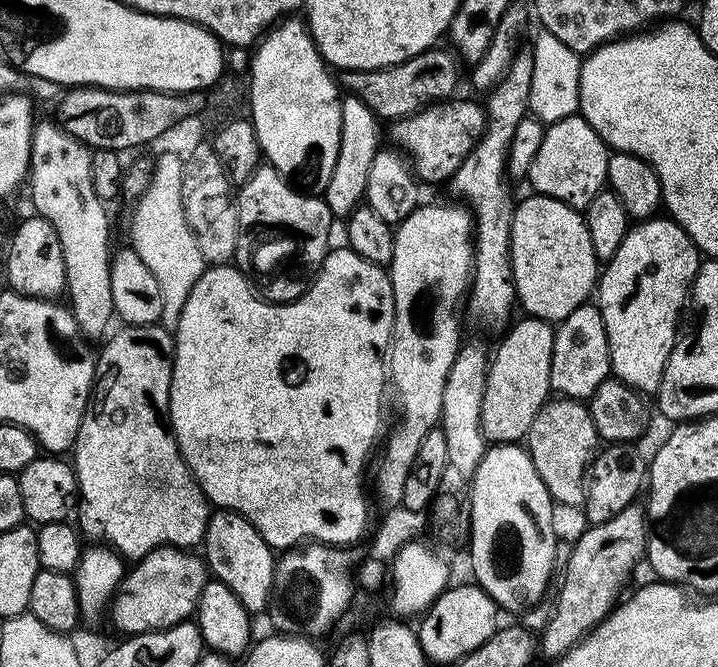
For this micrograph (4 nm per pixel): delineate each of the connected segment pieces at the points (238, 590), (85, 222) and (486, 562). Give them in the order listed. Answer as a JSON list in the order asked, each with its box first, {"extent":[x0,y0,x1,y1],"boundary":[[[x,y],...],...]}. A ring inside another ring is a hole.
[{"extent":[202,509,276,614],"boundary":[[[228,509],[211,513],[202,541],[203,548],[205,563],[213,577],[234,590],[236,597],[250,614],[263,613],[271,601],[276,556],[249,520]]]},{"extent":[28,122,115,340],"boundary":[[[56,122],[51,124],[37,123],[32,129],[32,167],[28,169],[28,184],[32,186],[32,204],[34,207],[35,215],[41,216],[46,222],[50,222],[50,226],[54,226],[54,232],[58,234],[59,241],[62,242],[62,256],[63,265],[66,266],[66,280],[65,289],[68,298],[69,305],[72,313],[74,314],[75,321],[78,322],[79,330],[83,333],[85,339],[94,340],[101,335],[101,338],[107,333],[107,326],[114,320],[115,312],[113,310],[113,295],[110,289],[110,264],[112,257],[112,249],[110,250],[110,234],[112,232],[112,224],[108,221],[108,212],[106,209],[105,201],[98,198],[98,194],[94,192],[94,177],[90,174],[90,166],[92,165],[92,153],[93,149],[88,147],[80,140],[76,140],[66,130],[60,128],[60,125]]]},{"extent":[470,443,557,612],"boundary":[[[519,443],[492,444],[478,462],[470,485],[470,541],[472,540],[472,576],[471,579],[480,585],[497,609],[509,608],[520,612],[531,604],[536,604],[548,588],[548,579],[552,576],[552,567],[557,567],[556,524],[552,521],[554,501],[546,482],[534,470],[527,447]]]}]

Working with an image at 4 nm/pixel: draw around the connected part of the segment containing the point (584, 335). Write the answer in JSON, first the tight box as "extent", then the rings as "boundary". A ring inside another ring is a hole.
{"extent":[550,302,612,401],"boundary":[[[589,302],[555,325],[553,360],[550,362],[551,391],[569,400],[587,401],[612,370],[606,322],[599,307]]]}

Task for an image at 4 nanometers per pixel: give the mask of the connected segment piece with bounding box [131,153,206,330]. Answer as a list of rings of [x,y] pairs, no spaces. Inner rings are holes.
[[[174,154],[157,155],[156,169],[151,169],[148,183],[135,201],[136,213],[132,216],[132,240],[136,253],[150,266],[150,274],[158,278],[158,290],[162,290],[162,314],[160,327],[175,329],[179,316],[194,282],[204,273],[205,262],[198,242],[194,242],[190,226],[184,217],[182,190],[182,161]]]

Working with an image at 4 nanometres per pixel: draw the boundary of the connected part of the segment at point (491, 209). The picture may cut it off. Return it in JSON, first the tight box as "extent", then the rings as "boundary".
{"extent":[450,51,536,328],"boundary":[[[517,51],[510,70],[487,93],[488,124],[484,127],[484,135],[472,147],[470,154],[466,154],[462,166],[458,166],[450,181],[450,187],[461,196],[457,197],[470,209],[474,221],[474,267],[466,308],[467,311],[468,308],[472,311],[474,319],[481,320],[492,328],[498,327],[499,324],[507,325],[512,304],[514,308],[510,258],[510,226],[514,199],[512,200],[512,192],[508,189],[506,173],[514,130],[518,127],[518,122],[522,122],[522,118],[530,112],[528,99],[536,57],[531,51],[524,51]]]}

